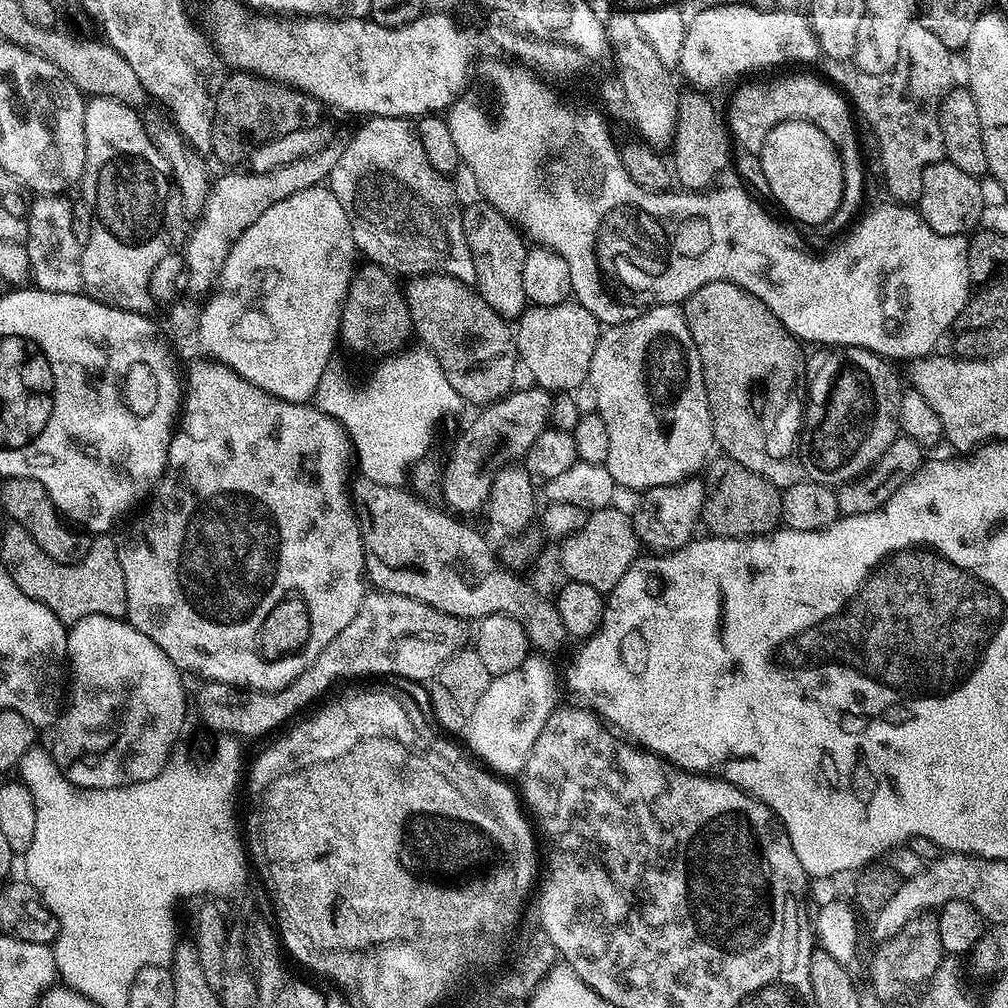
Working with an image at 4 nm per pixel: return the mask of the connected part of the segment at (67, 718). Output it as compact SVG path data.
M87 616L71 625L68 632L68 660L70 661L70 699L61 711L60 719L54 725L56 741L50 744L52 758L60 768L61 774L77 788L121 788L127 784L146 782L157 776L166 766L169 756L174 751L174 745L177 743L175 740L179 738L180 731L184 728L184 715L190 712L189 701L188 704L184 701L184 684L180 681L181 669L172 664L170 658L166 658L166 654L158 645L150 642L146 634L132 627L127 619L115 616Z

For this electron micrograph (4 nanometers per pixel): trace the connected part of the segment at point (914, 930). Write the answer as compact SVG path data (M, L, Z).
M919 916L912 919L892 938L881 941L880 947L870 966L870 982L875 996L884 1002L896 1002L908 997L916 990L921 991L926 985L930 984L933 974L937 972L945 955L944 947L938 935L935 919L930 916Z

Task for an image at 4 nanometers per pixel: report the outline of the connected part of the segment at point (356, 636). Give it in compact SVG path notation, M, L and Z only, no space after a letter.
M372 590L365 595L362 606L358 606L358 614L350 618L340 633L330 638L322 654L318 654L318 658L314 658L314 662L310 662L310 666L306 666L294 682L276 692L254 692L234 684L204 682L196 692L194 712L215 734L237 738L264 736L275 728L283 729L295 712L314 703L339 680L352 680L355 676L401 676L404 680L431 681L440 667L461 647L460 628L461 621L455 616L439 612L421 600Z

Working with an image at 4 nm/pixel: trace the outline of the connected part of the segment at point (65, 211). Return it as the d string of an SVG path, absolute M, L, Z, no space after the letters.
M37 195L31 201L28 209L28 238L26 247L30 258L30 280L35 287L43 292L53 292L54 294L77 294L84 288L84 278L82 276L82 266L80 265L80 254L82 242L74 238L74 222L72 221L72 204L64 201L63 195L46 196Z

